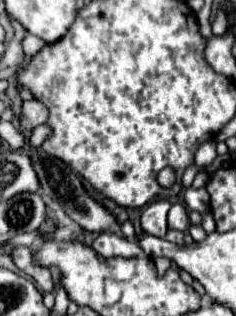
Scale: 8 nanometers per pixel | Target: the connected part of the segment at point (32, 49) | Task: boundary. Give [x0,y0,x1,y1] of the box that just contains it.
[22,35,46,57]

